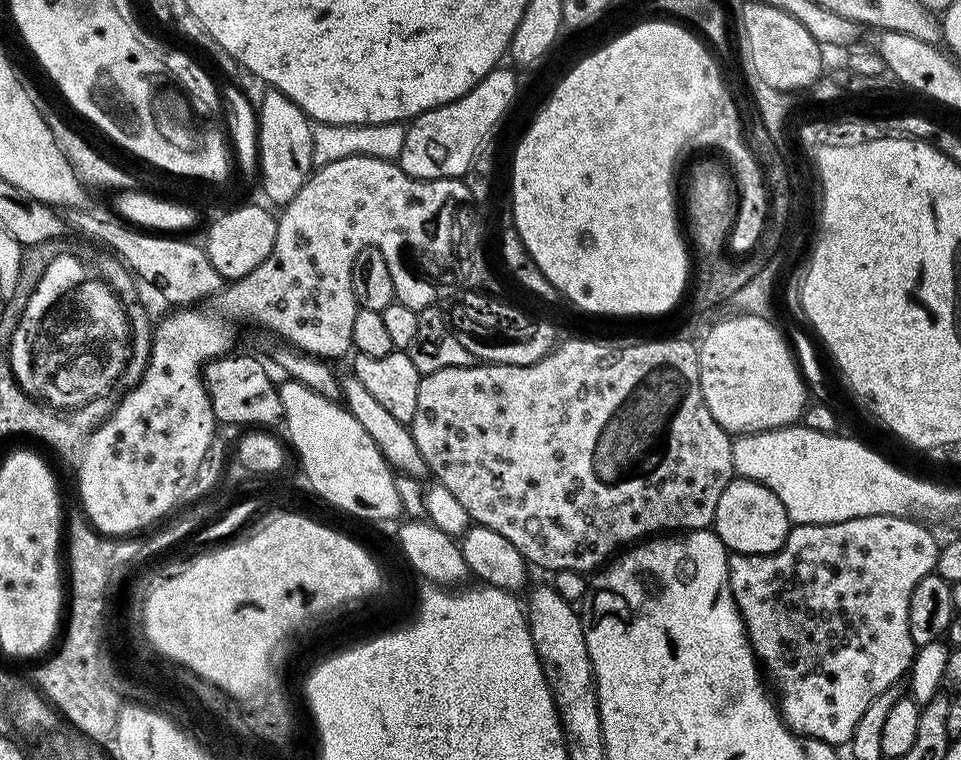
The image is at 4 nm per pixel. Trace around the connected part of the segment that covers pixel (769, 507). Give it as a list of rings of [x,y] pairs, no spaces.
[[[734,476],[722,490],[712,530],[735,555],[772,556],[785,544],[791,527],[782,500],[772,490],[754,479]]]

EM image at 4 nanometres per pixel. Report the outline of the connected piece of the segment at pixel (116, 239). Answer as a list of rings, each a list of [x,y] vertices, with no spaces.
[[[86,208],[67,209],[64,214],[69,227],[80,233],[96,238],[122,256],[143,282],[152,283],[162,292],[169,305],[192,306],[217,295],[224,286],[224,279],[214,270],[207,252],[197,243],[178,240],[176,236],[153,234],[123,223],[104,220]]]

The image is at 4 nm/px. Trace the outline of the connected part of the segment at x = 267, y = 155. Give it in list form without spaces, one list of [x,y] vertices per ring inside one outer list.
[[[265,89],[256,110],[258,172],[265,196],[276,206],[288,204],[313,169],[312,124],[296,103],[276,89]]]

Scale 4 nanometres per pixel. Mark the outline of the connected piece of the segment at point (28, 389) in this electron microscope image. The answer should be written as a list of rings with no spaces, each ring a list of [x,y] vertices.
[[[56,256],[44,268],[44,273],[36,280],[36,285],[32,288],[32,293],[28,296],[28,301],[24,304],[24,309],[20,312],[20,321],[16,324],[16,329],[12,332],[12,337],[8,340],[8,356],[6,362],[12,367],[12,377],[18,382],[20,392],[25,397],[33,401],[48,405],[49,408],[57,410],[71,410],[73,408],[84,408],[91,400],[96,400],[99,396],[104,396],[112,388],[112,383],[124,372],[124,367],[128,364],[128,355],[132,352],[132,328],[128,325],[128,316],[124,313],[124,308],[120,305],[120,300],[116,297],[116,292],[100,276],[95,276],[82,261],[76,256]]]

